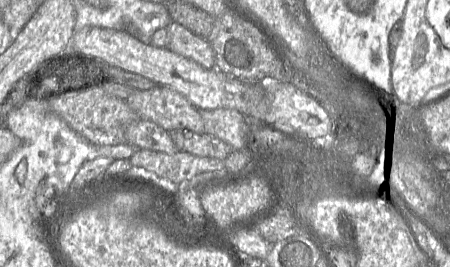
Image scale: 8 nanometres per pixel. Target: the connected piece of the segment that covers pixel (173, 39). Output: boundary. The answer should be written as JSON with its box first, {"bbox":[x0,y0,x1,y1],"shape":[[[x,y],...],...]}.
{"bbox":[168,22,216,69],"shape":[[[171,22],[168,48],[184,57],[194,60],[207,69],[216,69],[215,54],[210,41],[200,37],[177,22]]]}

